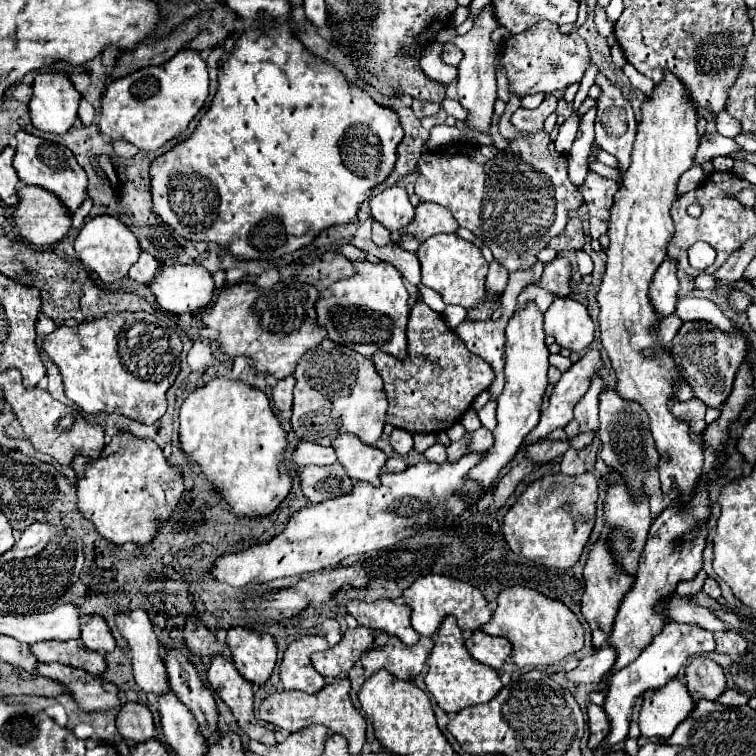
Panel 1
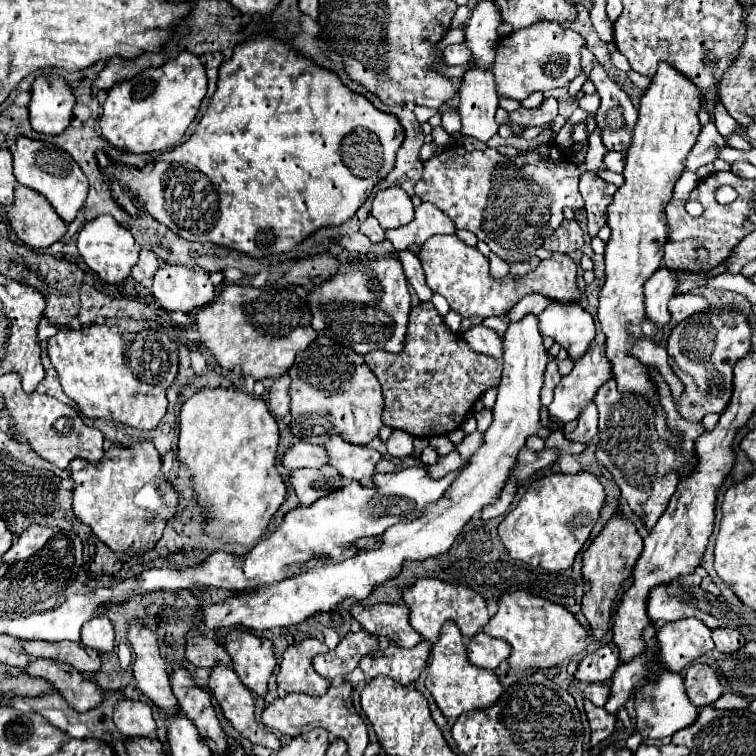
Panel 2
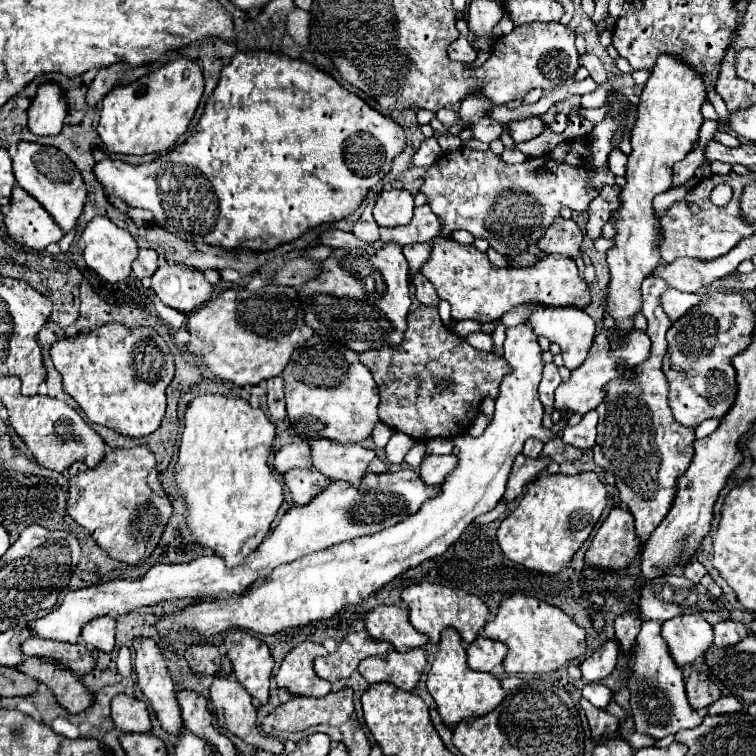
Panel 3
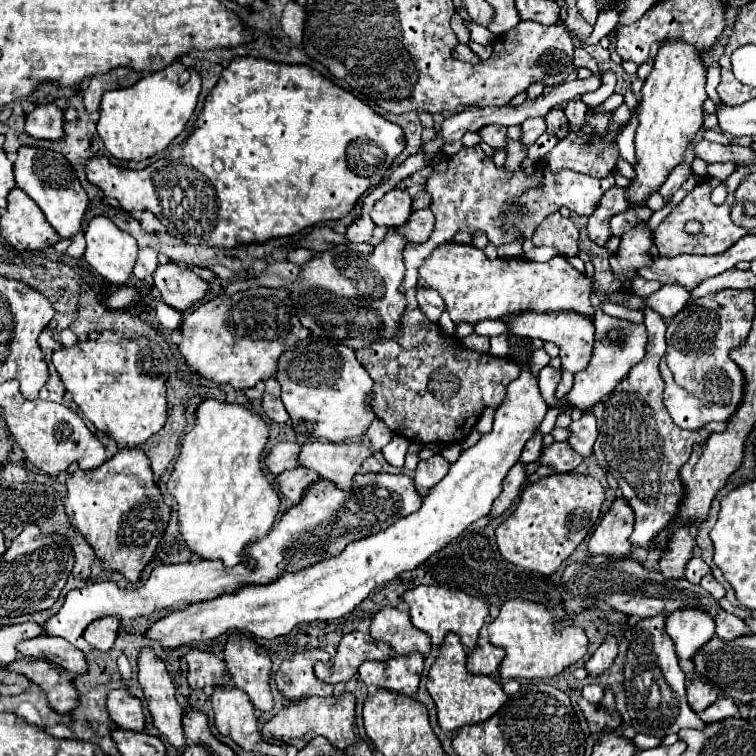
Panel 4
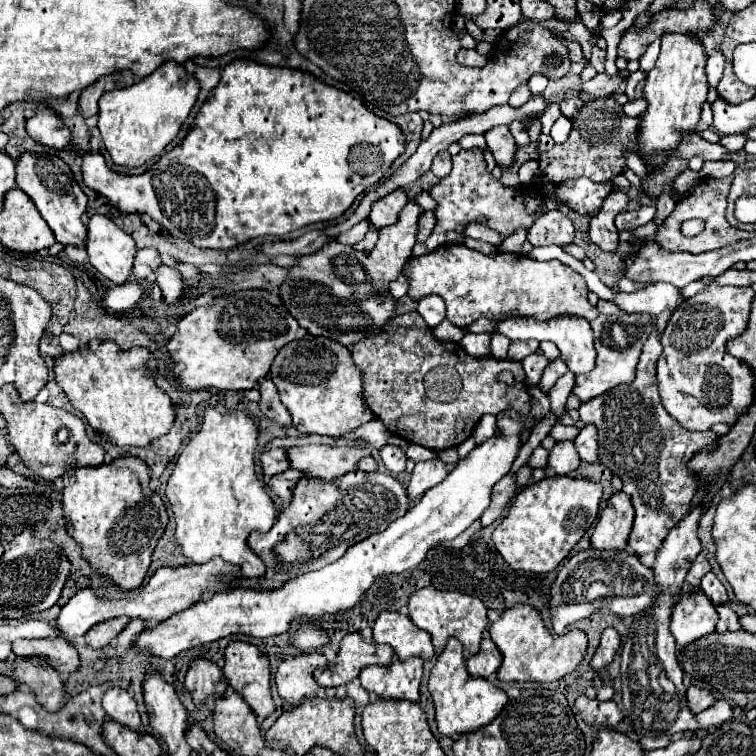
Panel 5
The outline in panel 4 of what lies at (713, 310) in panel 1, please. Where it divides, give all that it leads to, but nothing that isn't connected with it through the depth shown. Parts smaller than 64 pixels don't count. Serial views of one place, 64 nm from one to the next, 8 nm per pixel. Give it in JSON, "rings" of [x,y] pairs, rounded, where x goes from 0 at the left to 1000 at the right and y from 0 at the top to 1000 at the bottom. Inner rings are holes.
{"rings":[[[894,376],[876,378],[870,386],[862,389],[862,397],[857,397],[857,402],[862,402],[862,407],[868,407],[868,413],[873,413],[881,423],[889,423],[899,410],[907,407],[910,399],[913,386]]]}

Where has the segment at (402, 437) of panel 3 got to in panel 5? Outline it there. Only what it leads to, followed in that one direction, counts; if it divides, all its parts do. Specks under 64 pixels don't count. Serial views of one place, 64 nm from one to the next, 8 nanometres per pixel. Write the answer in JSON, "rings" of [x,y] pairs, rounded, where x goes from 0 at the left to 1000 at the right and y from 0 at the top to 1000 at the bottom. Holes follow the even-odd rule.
{"rings":[[[508,590],[503,595],[503,603],[505,603],[505,611],[511,614],[511,619],[519,624],[519,627],[529,627],[537,622],[537,601],[529,590]]]}

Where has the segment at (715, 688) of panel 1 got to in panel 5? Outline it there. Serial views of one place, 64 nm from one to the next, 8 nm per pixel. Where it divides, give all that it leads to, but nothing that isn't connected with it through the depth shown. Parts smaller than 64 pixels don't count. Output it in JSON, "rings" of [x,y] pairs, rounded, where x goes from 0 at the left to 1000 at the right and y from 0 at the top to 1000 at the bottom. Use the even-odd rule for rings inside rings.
{"rings":[[[913,907],[907,923],[910,923],[910,934],[913,934],[913,939],[915,939],[918,944],[926,944],[929,939],[939,937],[939,934],[944,931],[944,926],[947,926],[939,913],[923,910],[923,907]]]}

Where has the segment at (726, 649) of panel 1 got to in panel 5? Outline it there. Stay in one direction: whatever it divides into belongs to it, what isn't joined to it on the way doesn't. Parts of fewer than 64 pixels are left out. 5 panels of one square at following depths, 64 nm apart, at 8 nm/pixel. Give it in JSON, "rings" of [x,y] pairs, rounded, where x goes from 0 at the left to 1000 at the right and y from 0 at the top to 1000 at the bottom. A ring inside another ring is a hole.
{"rings":[[[952,799],[947,807],[950,807],[950,812],[952,812],[947,836],[976,836],[976,833],[981,833],[979,820],[976,820],[976,815],[974,815],[971,807],[966,807],[963,802],[955,802],[955,799]]]}

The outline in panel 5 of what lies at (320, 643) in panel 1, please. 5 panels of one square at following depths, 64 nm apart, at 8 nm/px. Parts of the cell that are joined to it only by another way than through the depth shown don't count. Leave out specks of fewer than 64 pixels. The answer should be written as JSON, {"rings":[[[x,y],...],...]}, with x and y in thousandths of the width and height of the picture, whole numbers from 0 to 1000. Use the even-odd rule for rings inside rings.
{"rings":[[[421,862],[394,865],[384,873],[376,873],[362,894],[370,923],[386,934],[397,931],[405,923],[439,923],[444,918],[444,910],[429,910],[413,894],[415,884],[426,884],[431,878],[431,868]]]}

